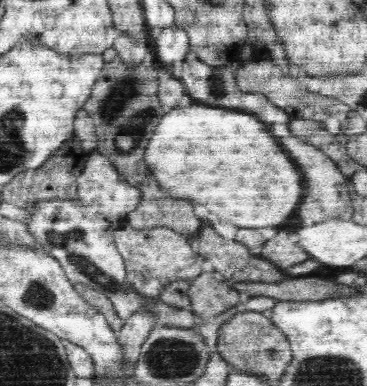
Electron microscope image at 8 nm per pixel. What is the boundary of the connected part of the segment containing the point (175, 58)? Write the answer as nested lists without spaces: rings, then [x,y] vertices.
[[[176,25],[164,27],[156,43],[156,61],[171,68],[171,76],[181,80],[180,68],[185,54],[190,51],[188,33]]]

